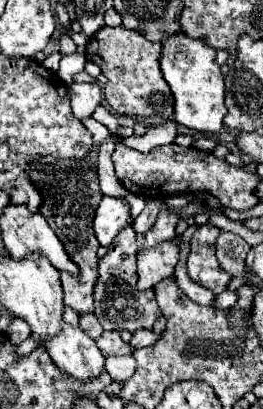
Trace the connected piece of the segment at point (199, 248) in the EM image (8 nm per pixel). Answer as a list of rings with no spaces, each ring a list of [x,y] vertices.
[[[212,224],[198,226],[198,230],[194,232],[194,236],[190,240],[190,254],[188,254],[188,262],[186,262],[188,276],[196,284],[212,290],[214,294],[224,292],[226,284],[230,280],[230,276],[220,270],[218,260],[214,256],[214,240],[216,240],[218,232],[220,230]]]

